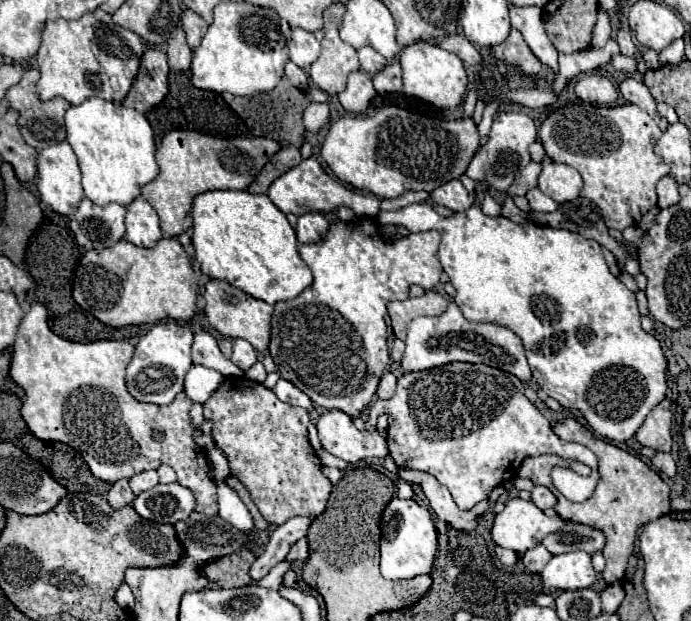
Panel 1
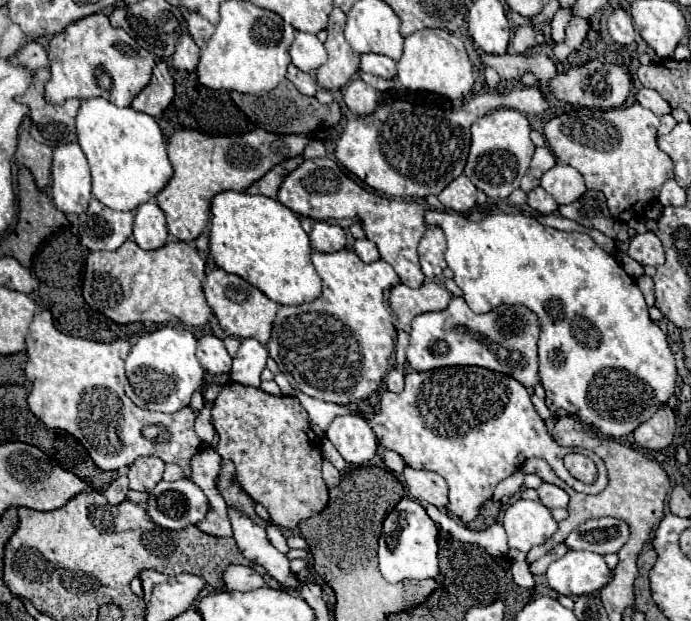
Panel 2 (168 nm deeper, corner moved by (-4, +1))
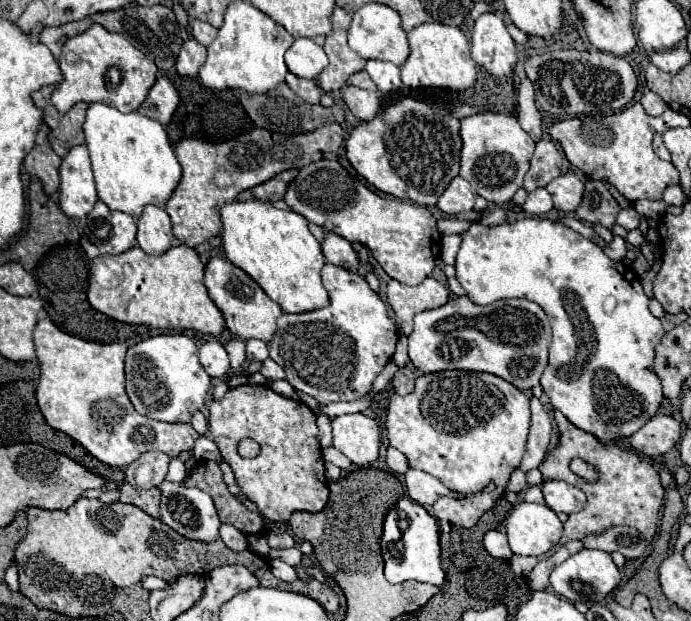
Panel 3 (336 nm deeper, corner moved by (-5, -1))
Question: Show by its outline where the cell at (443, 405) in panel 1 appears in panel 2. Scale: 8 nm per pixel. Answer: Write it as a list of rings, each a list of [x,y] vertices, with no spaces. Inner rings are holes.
[[[448,366],[448,368],[436,368],[430,372],[412,372],[406,374],[406,386],[402,392],[382,392],[380,398],[380,412],[378,414],[368,414],[366,420],[370,422],[370,428],[378,436],[380,444],[386,450],[398,452],[404,462],[410,468],[416,470],[432,470],[440,474],[448,482],[448,504],[446,510],[454,516],[458,516],[462,522],[472,522],[478,516],[480,506],[492,498],[494,488],[508,478],[512,472],[516,472],[524,460],[536,456],[544,458],[552,470],[574,490],[584,492],[584,494],[598,494],[606,488],[608,476],[606,476],[606,466],[600,456],[596,456],[590,450],[584,450],[588,458],[594,460],[598,468],[598,478],[594,484],[584,484],[576,480],[566,468],[564,468],[564,456],[576,450],[558,446],[552,436],[546,430],[546,424],[540,420],[538,412],[534,410],[530,402],[530,394],[526,388],[514,380],[512,376],[498,374],[486,368],[478,366]]]

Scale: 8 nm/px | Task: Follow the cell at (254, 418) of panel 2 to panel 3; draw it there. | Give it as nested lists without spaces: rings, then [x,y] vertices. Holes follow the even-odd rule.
[[[237,386],[227,390],[227,394],[219,402],[209,404],[209,432],[223,456],[225,462],[235,472],[235,478],[247,498],[251,498],[259,510],[275,520],[287,524],[293,512],[321,512],[329,500],[329,486],[325,478],[325,466],[321,456],[321,444],[317,440],[317,426],[315,426],[315,414],[309,406],[283,398],[275,394],[269,386]],[[243,438],[251,438],[261,446],[261,452],[257,458],[243,458],[239,454],[239,442]]]

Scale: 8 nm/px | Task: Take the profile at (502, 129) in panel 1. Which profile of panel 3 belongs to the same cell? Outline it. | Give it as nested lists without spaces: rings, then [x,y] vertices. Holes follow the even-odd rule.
[[[501,112],[473,114],[461,120],[461,176],[473,186],[473,190],[485,200],[507,206],[513,194],[521,188],[523,176],[529,170],[529,160],[535,150],[535,142],[523,128],[517,118]]]

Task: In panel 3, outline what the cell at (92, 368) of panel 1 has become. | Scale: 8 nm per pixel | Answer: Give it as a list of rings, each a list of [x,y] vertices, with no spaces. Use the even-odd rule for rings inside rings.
[[[49,318],[37,322],[33,340],[41,370],[35,392],[41,414],[51,428],[69,434],[97,460],[125,468],[149,450],[165,452],[169,458],[179,458],[181,452],[193,450],[199,434],[191,424],[163,424],[159,420],[147,420],[147,416],[135,412],[125,394],[123,360],[127,346],[123,342],[87,342],[61,332]]]

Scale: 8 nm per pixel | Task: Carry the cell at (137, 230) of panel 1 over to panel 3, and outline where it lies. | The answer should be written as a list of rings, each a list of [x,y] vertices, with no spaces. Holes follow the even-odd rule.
[[[145,206],[137,222],[137,242],[147,254],[163,254],[171,248],[173,232],[169,214],[159,206]]]

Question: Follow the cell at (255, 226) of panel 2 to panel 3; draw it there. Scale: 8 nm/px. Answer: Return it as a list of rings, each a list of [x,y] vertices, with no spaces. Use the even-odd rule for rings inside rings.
[[[251,198],[225,204],[221,208],[221,224],[227,260],[247,272],[283,312],[311,312],[329,304],[327,290],[319,276],[325,264],[321,244],[313,238],[301,214],[279,210],[267,200]]]

